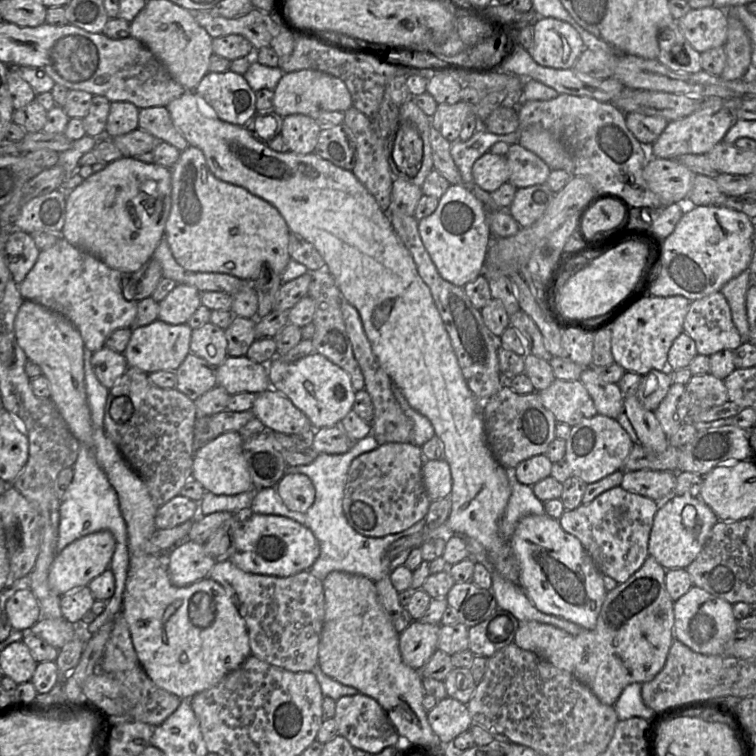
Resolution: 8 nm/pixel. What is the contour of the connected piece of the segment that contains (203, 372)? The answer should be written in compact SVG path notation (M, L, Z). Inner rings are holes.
M189 353L176 370L175 388L191 400L196 400L217 385L217 367Z

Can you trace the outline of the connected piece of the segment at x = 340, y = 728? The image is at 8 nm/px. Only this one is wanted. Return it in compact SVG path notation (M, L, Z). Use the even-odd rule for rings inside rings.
M362 693L342 696L336 701L335 715L338 735L345 737L355 749L374 755L386 747L399 745L399 734L379 703Z

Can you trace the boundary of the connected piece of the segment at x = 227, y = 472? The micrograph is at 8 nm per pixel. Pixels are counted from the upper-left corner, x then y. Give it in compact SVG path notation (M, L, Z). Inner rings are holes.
M226 432L205 444L194 454L192 477L200 482L206 491L216 495L235 495L254 487L243 453L244 438L238 432Z

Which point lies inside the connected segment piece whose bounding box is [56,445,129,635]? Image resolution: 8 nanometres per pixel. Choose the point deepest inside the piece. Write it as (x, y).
(90, 504)

